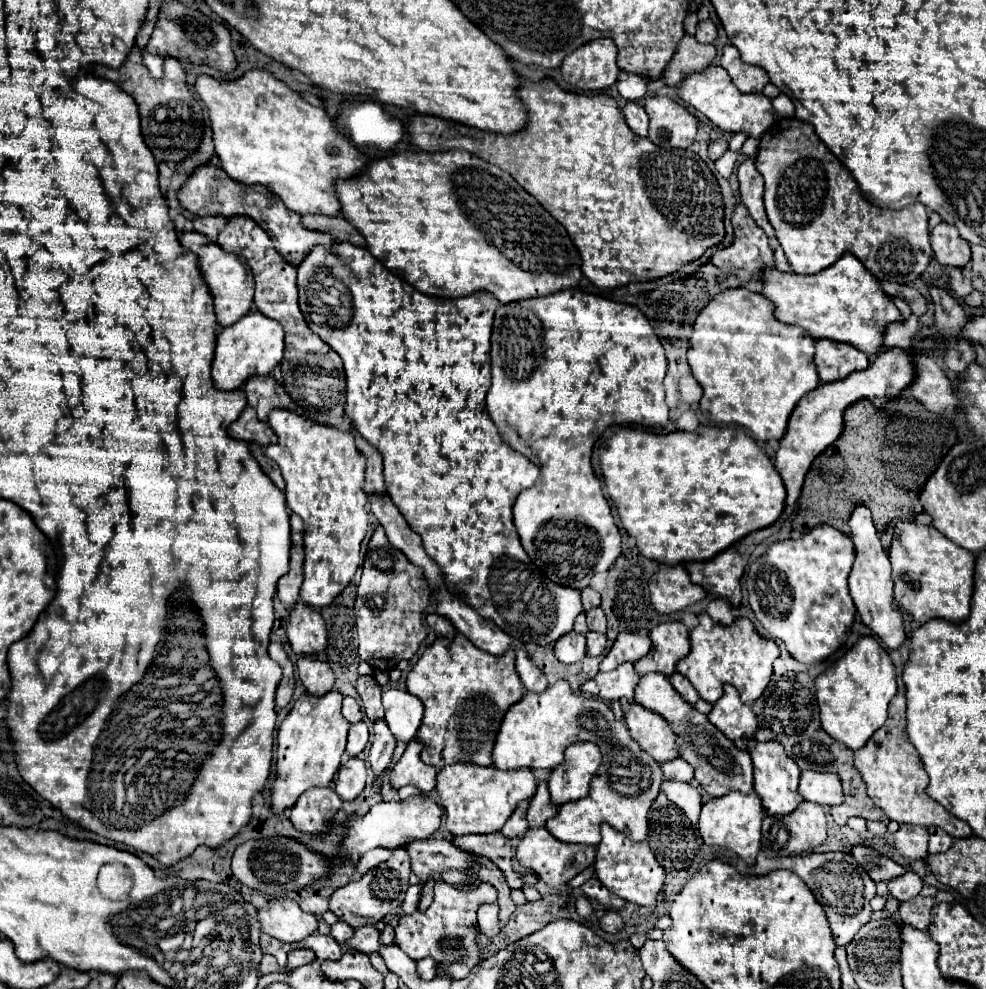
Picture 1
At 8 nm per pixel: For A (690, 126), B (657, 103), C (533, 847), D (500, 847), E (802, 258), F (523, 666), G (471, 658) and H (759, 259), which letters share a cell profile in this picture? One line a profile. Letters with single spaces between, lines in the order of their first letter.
A B
C
D
E
F
G
H

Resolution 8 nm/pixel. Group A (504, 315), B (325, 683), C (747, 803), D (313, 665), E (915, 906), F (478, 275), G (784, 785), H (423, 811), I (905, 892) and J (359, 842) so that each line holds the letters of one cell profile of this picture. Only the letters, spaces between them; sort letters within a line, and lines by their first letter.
A
B D
C
E
F
G
H J
I

